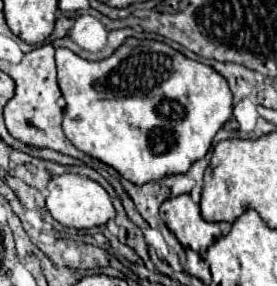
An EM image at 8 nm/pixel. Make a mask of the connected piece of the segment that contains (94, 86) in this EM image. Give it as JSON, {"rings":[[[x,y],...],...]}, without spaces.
{"rings":[[[126,38],[112,56],[100,62],[90,62],[68,48],[58,48],[56,66],[58,84],[66,100],[62,122],[66,138],[78,150],[112,166],[138,186],[172,174],[184,174],[196,160],[206,156],[216,132],[232,118],[232,92],[226,78],[208,64],[190,60],[158,40]]]}

